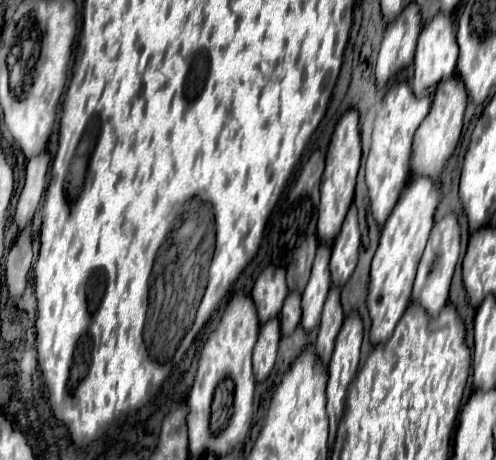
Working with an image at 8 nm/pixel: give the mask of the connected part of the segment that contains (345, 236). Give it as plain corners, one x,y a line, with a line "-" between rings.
350,206
344,224
332,244
332,258
330,258
330,274
332,284
338,288
350,278
358,262
358,248
360,248
360,230
358,230
358,216
356,208

